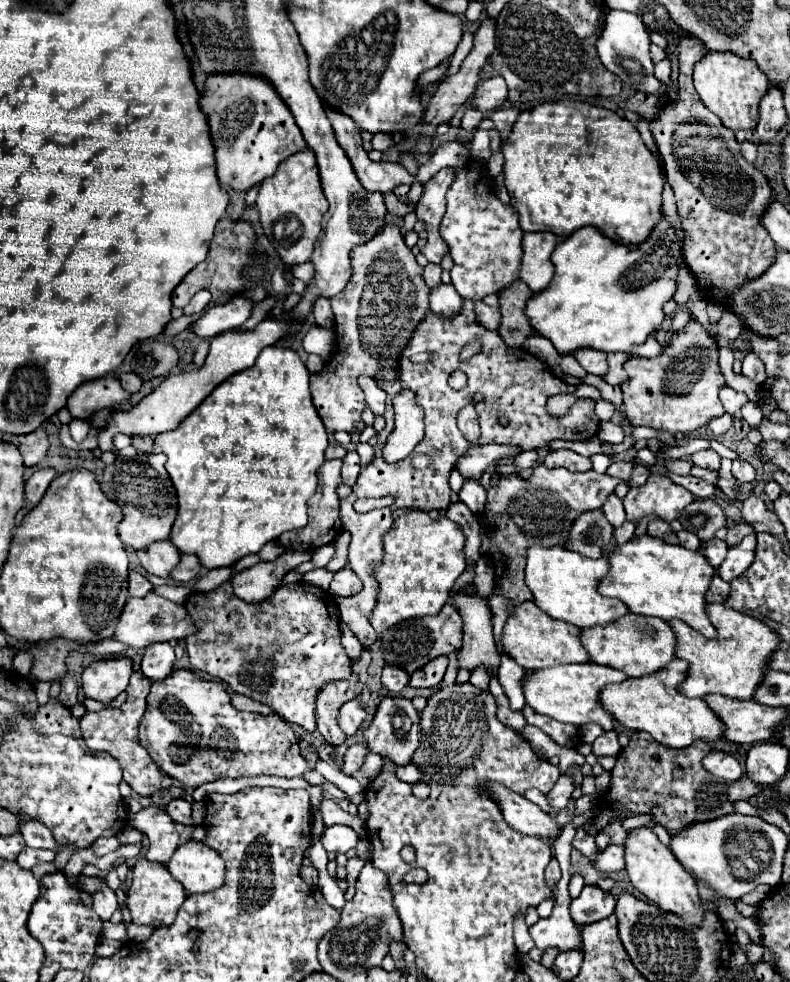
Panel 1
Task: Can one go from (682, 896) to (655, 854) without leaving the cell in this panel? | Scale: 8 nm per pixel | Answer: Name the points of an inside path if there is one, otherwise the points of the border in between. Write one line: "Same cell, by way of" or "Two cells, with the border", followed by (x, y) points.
Same cell, by way of (664, 877)

